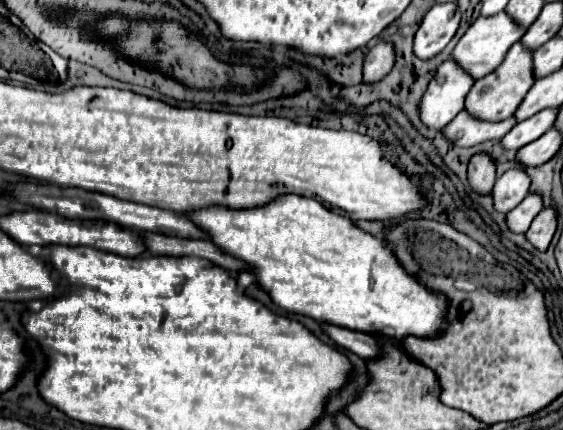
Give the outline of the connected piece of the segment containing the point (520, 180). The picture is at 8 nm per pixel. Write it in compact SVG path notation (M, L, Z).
M510 168L506 170L494 184L494 208L496 212L510 212L514 210L530 192L530 176L524 168Z

